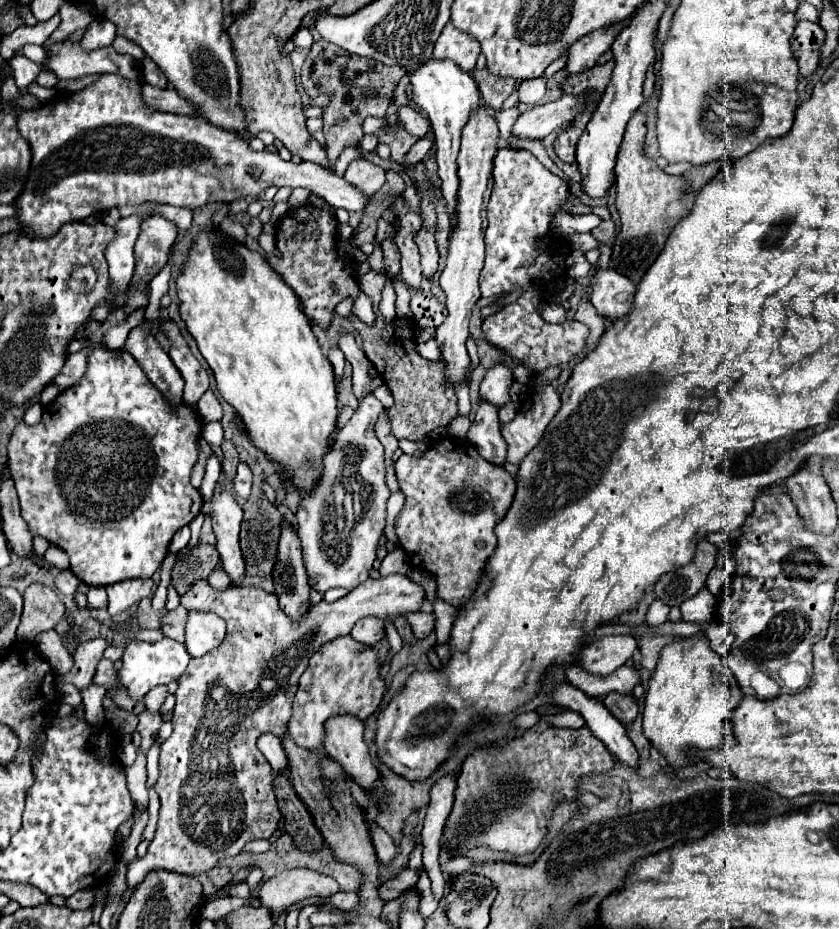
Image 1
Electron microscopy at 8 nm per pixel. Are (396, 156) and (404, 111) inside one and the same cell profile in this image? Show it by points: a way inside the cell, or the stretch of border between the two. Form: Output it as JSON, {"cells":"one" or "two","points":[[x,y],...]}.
{"cells":"two","points":[[397,126],[405,129],[408,133],[418,137],[419,139]]}

